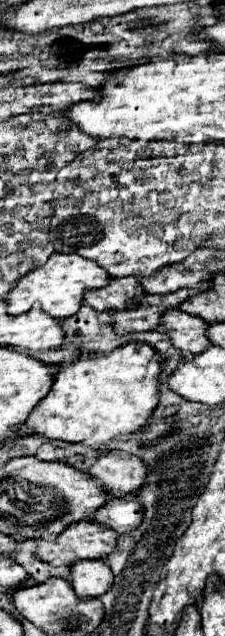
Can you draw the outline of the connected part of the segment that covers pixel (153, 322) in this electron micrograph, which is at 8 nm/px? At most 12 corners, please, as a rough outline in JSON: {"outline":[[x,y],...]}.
{"outline":[[164,302],[108,312],[116,334],[146,332],[160,324]]}

